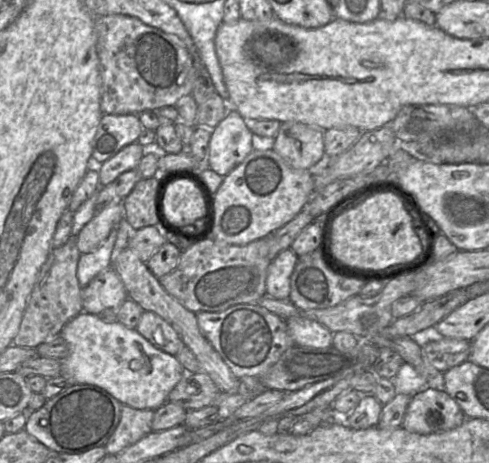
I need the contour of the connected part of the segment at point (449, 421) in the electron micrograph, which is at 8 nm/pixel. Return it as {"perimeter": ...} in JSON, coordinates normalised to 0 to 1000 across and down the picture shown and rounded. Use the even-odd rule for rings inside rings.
{"perimeter":[[[869,838],[843,855],[820,922],[873,940],[930,927],[951,907],[945,883],[908,840]]]}

